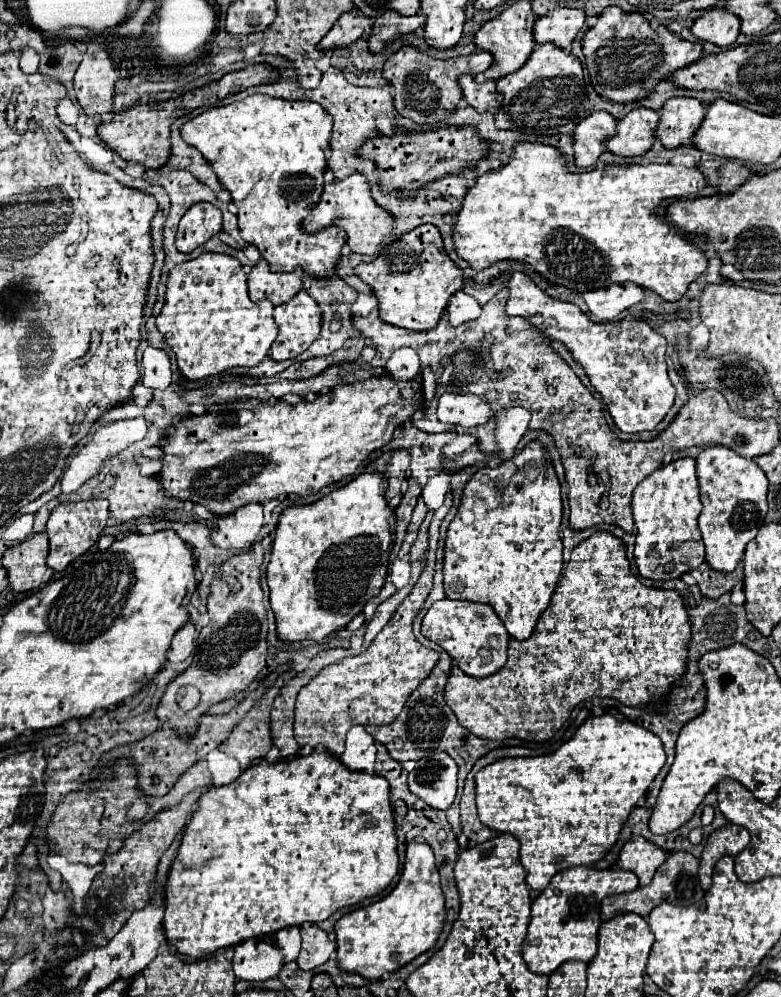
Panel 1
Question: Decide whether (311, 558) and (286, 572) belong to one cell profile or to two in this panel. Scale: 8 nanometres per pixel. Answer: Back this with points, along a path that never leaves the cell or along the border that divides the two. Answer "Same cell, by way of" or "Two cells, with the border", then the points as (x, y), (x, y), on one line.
Same cell, by way of (295, 577)

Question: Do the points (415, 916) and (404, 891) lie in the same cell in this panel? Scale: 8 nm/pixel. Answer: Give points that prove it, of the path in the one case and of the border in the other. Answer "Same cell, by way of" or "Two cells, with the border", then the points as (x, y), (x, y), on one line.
Same cell, by way of (410, 906)

